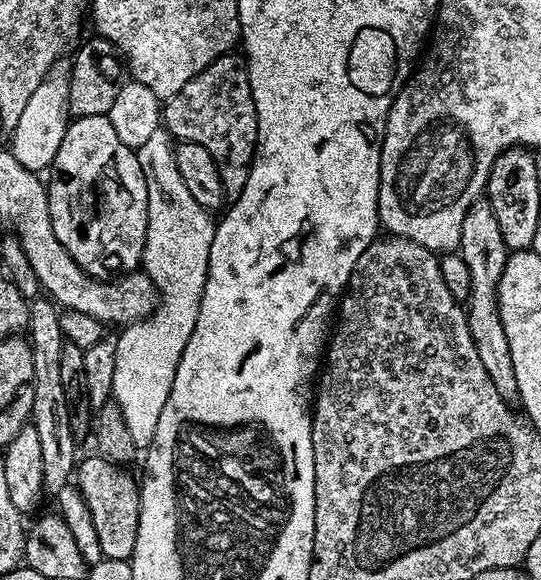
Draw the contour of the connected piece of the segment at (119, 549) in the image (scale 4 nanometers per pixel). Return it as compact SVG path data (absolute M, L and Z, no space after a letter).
M91 454L75 466L74 483L80 488L82 498L89 507L94 520L101 554L105 560L131 561L134 542L138 538L138 516L140 514L140 485L137 477L128 473L127 467L113 464L99 454Z

